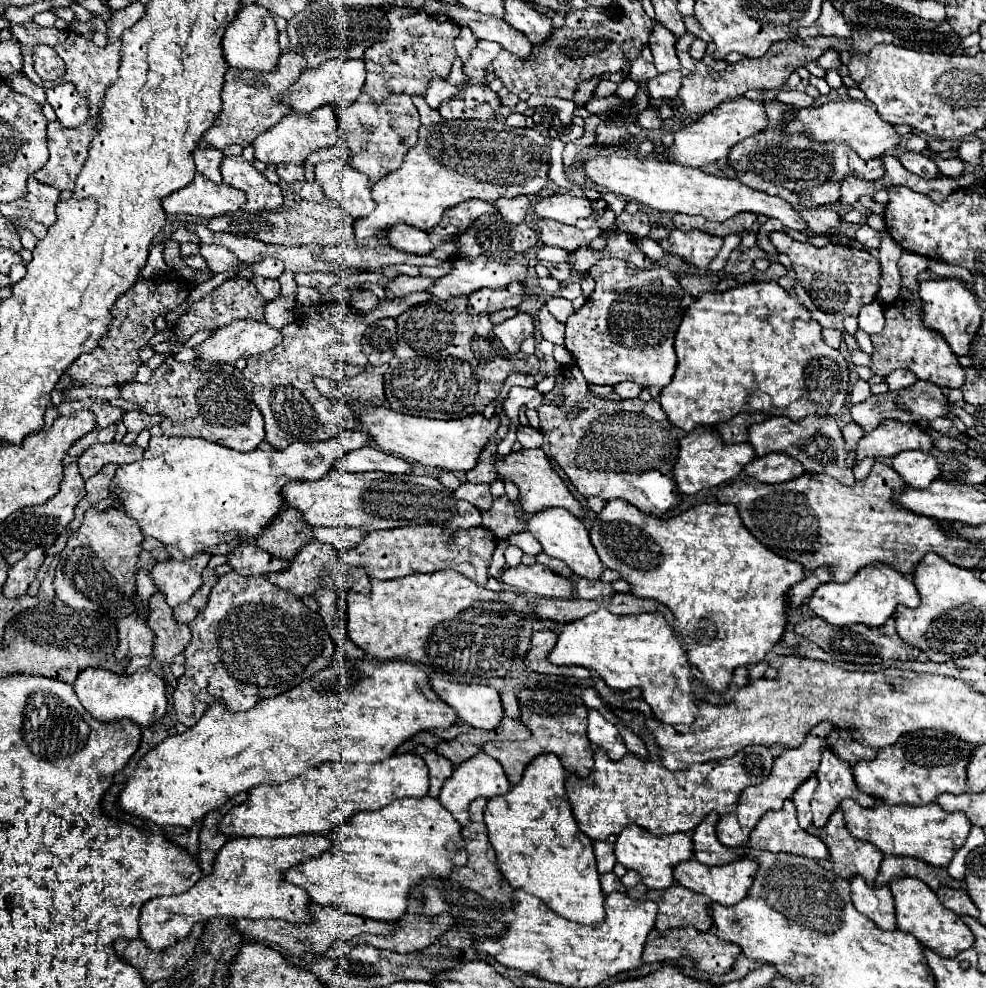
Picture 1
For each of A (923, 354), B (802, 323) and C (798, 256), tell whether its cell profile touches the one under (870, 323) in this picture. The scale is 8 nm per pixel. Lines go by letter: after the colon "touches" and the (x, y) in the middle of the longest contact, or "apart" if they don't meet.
A: touches (884, 322)
B: apart
C: touches (864, 304)

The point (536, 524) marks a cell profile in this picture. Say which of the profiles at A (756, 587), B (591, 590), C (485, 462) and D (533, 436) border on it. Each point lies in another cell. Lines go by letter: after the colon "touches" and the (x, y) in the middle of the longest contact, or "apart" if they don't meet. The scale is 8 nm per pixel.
A: touches (595, 550)
B: touches (589, 578)
C: apart
D: apart

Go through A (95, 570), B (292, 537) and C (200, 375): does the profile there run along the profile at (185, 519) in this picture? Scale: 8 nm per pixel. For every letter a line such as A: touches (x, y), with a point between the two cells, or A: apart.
A: touches (132, 518)
B: touches (267, 524)
C: touches (211, 441)

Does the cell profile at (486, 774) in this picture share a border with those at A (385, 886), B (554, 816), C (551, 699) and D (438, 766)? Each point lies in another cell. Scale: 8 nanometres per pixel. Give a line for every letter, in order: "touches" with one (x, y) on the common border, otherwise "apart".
A: touches (449, 812)
B: touches (501, 794)
C: touches (502, 768)
D: touches (446, 780)

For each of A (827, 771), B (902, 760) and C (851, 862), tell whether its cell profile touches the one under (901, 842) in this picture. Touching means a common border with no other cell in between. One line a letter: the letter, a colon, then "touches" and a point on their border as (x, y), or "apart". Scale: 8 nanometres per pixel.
A: touches (857, 802)
B: touches (904, 803)
C: touches (856, 836)

